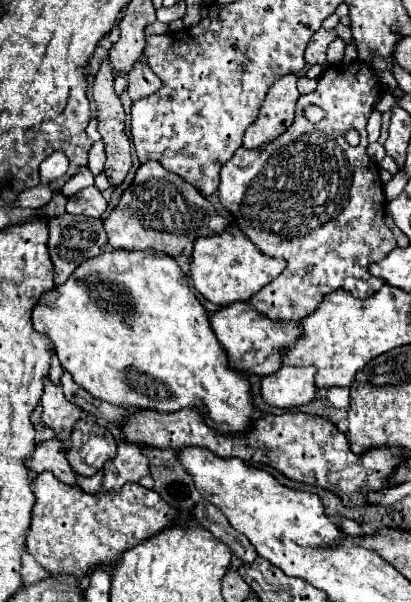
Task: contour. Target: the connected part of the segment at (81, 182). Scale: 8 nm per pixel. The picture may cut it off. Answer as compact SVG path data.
M82 166L66 184L64 184L64 194L68 194L68 196L72 196L72 194L76 194L78 190L82 190L82 188L86 188L86 186L90 186L90 184L94 184L94 176L92 176L92 172L90 172L90 168L88 166Z

